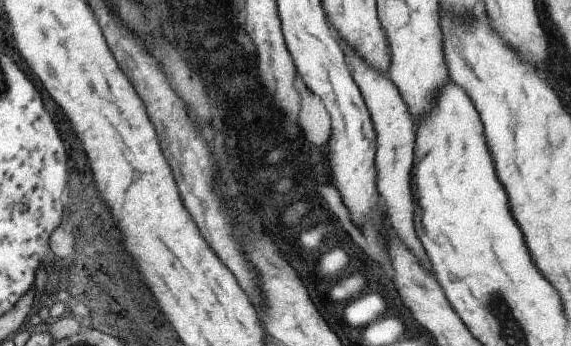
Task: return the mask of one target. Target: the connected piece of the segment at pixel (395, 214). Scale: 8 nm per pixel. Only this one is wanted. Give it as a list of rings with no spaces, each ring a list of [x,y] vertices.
[[[348,47],[344,51],[344,55],[350,61],[352,79],[360,89],[360,95],[366,103],[366,109],[370,113],[370,119],[372,119],[372,125],[376,131],[376,161],[374,161],[376,163],[376,189],[384,203],[384,215],[388,217],[390,227],[394,229],[394,233],[398,233],[396,237],[404,243],[404,247],[408,247],[408,251],[412,251],[412,255],[422,261],[424,269],[430,271],[430,263],[424,255],[420,241],[414,235],[414,225],[412,225],[412,193],[410,193],[412,145],[410,143],[414,139],[410,137],[410,115],[406,113],[406,107],[400,101],[398,91],[386,77],[378,75],[374,69],[364,65]]]

